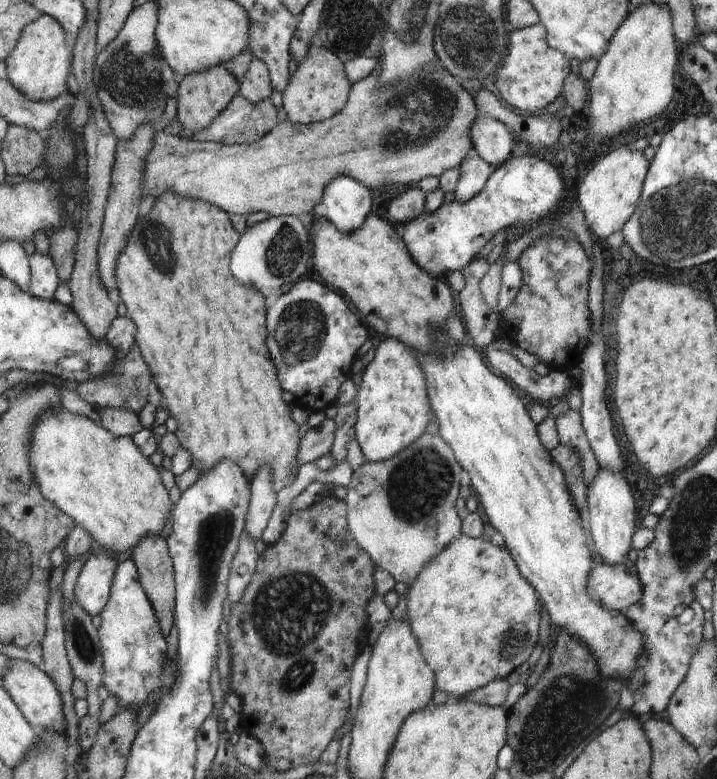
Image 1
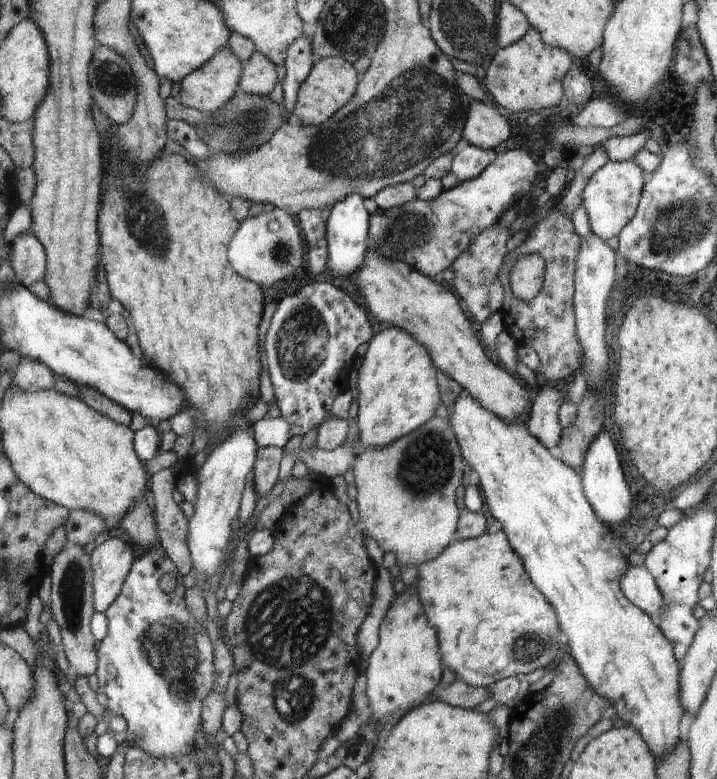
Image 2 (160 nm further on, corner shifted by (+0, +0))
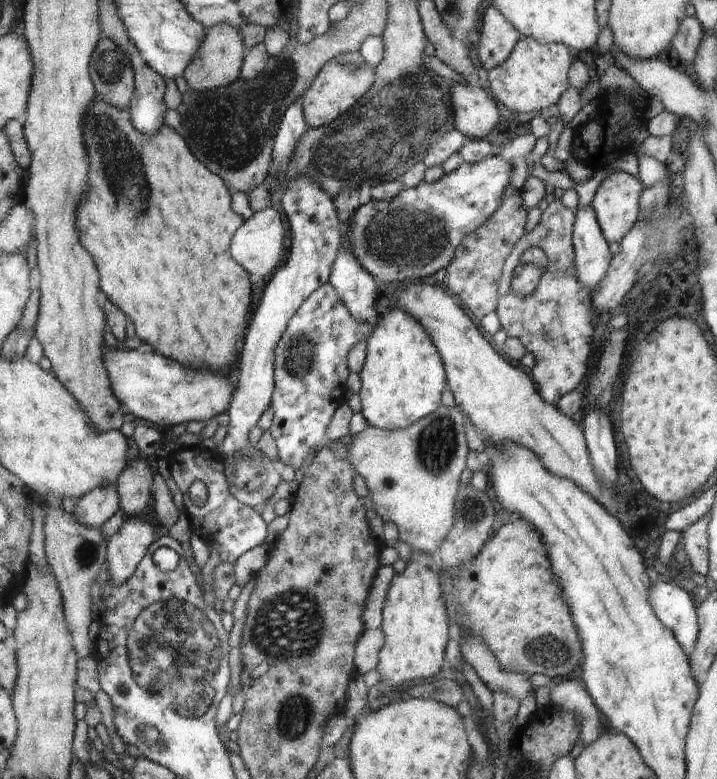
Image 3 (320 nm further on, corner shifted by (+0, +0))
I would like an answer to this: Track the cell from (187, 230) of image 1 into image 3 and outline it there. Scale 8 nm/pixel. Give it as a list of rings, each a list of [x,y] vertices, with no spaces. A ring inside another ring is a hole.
[[[102,98],[90,104],[85,116],[84,144],[88,146],[92,174],[88,174],[90,190],[76,208],[76,226],[80,226],[80,242],[100,262],[100,288],[130,318],[138,339],[162,346],[156,352],[188,362],[188,366],[208,364],[228,370],[242,350],[252,292],[248,272],[230,256],[230,238],[244,224],[244,218],[232,212],[228,188],[192,156],[179,131],[164,125],[158,134],[148,136],[132,126],[128,110],[116,108]]]

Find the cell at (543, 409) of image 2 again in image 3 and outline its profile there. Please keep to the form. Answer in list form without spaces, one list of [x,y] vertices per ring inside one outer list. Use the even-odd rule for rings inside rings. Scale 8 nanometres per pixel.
[[[554,200],[548,204],[548,208],[542,214],[541,222],[523,238],[520,238],[519,243],[512,250],[510,257],[503,267],[503,275],[500,278],[499,285],[499,305],[496,308],[501,329],[506,332],[508,337],[516,337],[526,349],[526,353],[532,354],[536,358],[536,366],[530,370],[530,376],[533,382],[539,386],[540,398],[543,398],[552,404],[556,405],[560,398],[572,393],[574,388],[582,382],[588,360],[590,360],[590,352],[593,352],[590,342],[592,342],[592,332],[594,332],[594,324],[598,324],[598,318],[594,314],[592,308],[591,294],[588,288],[576,278],[575,267],[575,246],[574,246],[574,227],[575,227],[576,210],[571,210],[564,207],[563,204]],[[537,247],[544,250],[544,254],[548,258],[547,270],[542,274],[538,286],[534,288],[534,292],[528,298],[518,298],[516,294],[512,294],[510,290],[510,280],[512,279],[512,270],[516,268],[520,256],[528,250],[528,248]]]

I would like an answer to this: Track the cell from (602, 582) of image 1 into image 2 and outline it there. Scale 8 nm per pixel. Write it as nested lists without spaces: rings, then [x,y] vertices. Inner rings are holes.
[[[630,566],[630,570],[626,570],[620,578],[620,590],[634,606],[658,623],[666,600],[644,566]]]

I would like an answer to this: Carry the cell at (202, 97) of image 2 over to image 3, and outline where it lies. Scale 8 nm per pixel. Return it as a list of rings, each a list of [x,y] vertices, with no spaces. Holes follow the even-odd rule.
[[[230,24],[212,26],[207,29],[207,37],[200,46],[200,52],[196,54],[196,58],[193,58],[191,65],[184,70],[183,77],[190,90],[203,93],[218,90],[232,84],[240,76],[242,60],[244,60],[244,43],[239,28],[234,28]]]

